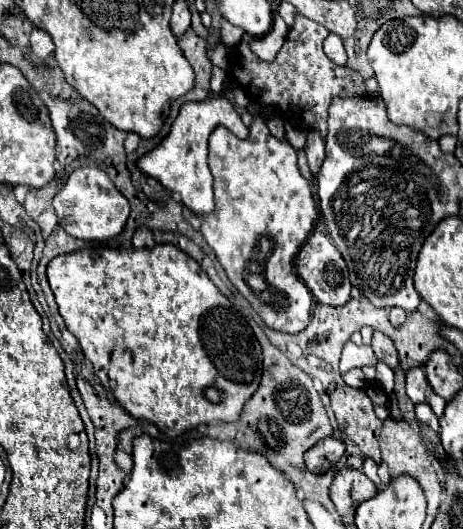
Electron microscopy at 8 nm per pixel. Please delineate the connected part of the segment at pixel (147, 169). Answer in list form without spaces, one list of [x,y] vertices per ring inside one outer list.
[[[213,97],[201,103],[185,103],[171,125],[169,135],[153,151],[137,159],[137,167],[145,175],[157,179],[167,191],[177,193],[181,197],[181,203],[199,217],[209,215],[209,211],[215,209],[211,171],[207,167],[207,139],[217,125],[227,127],[239,139],[245,139],[249,135],[249,129],[243,125],[233,105],[225,97]]]

